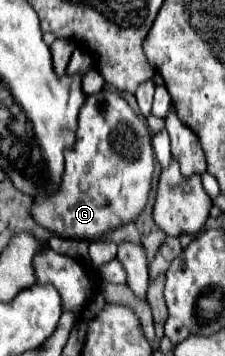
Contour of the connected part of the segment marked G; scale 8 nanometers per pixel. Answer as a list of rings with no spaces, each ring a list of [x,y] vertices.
[[[100,90],[92,96],[86,96],[86,102],[78,114],[76,142],[64,152],[64,174],[56,192],[48,196],[36,196],[30,208],[30,216],[36,218],[36,224],[54,232],[60,238],[70,240],[98,240],[108,232],[136,222],[148,202],[154,174],[154,150],[152,150],[152,132],[148,124],[142,122],[128,102],[114,90]]]

